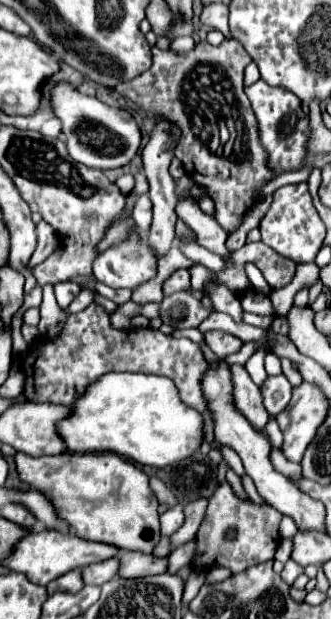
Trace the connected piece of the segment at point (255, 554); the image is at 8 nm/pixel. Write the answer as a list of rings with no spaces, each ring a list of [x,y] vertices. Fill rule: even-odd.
[[[227,482],[221,484],[219,490],[209,500],[205,518],[195,536],[197,550],[195,550],[191,564],[201,572],[207,572],[215,566],[223,566],[223,568],[231,570],[231,574],[239,574],[255,564],[273,560],[277,544],[279,544],[281,518],[283,518],[283,514],[279,514],[279,510],[275,510],[273,506],[257,506],[253,502],[245,502],[233,494],[233,490]],[[229,526],[237,530],[235,540],[225,540],[225,530]]]

